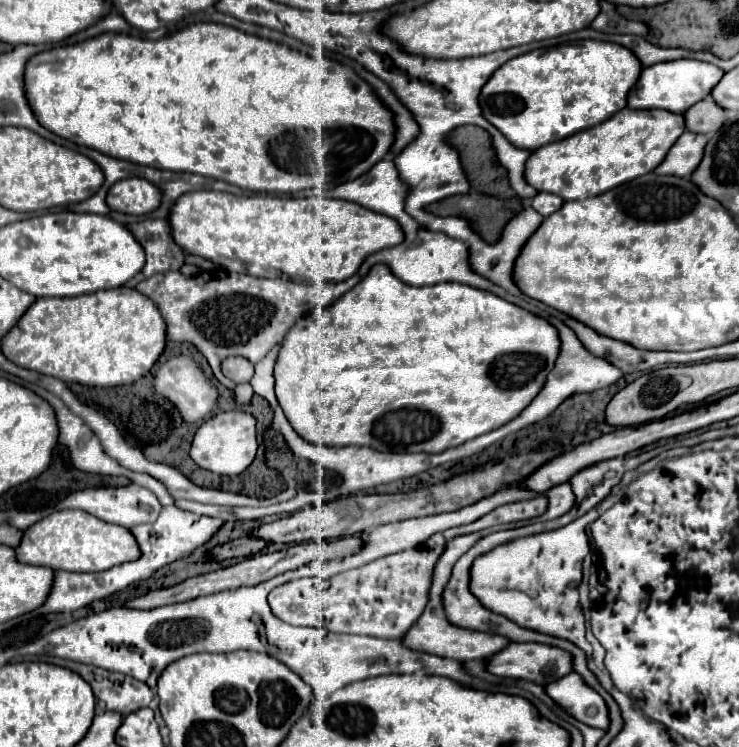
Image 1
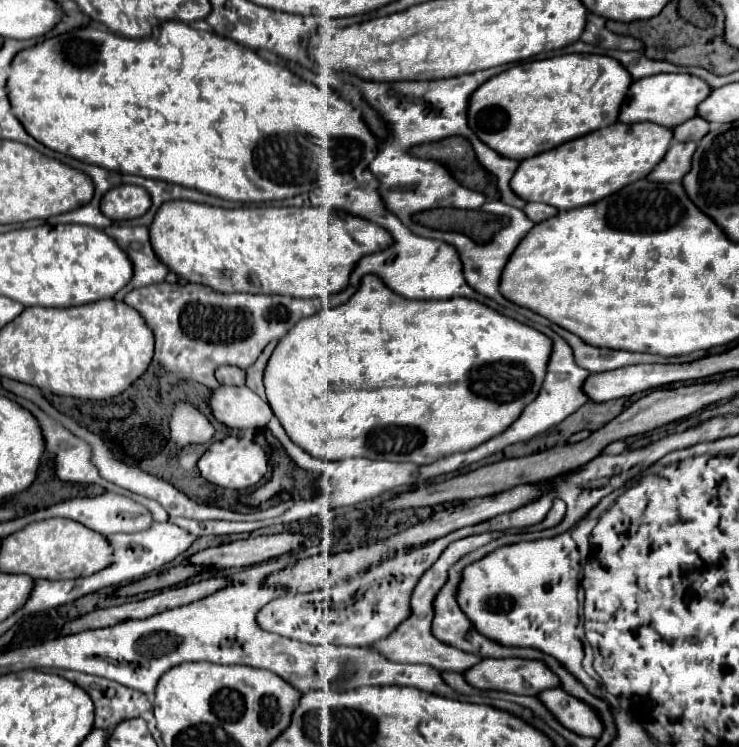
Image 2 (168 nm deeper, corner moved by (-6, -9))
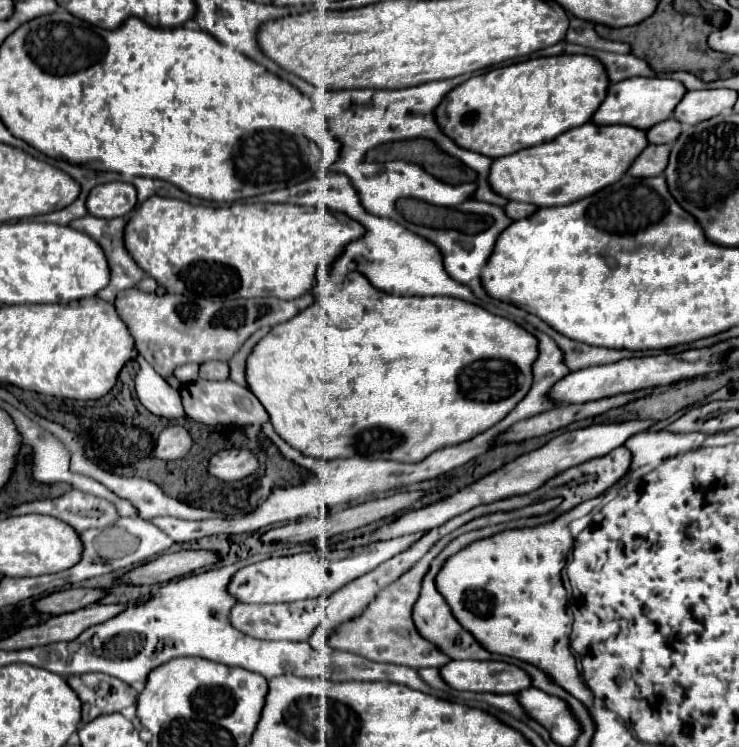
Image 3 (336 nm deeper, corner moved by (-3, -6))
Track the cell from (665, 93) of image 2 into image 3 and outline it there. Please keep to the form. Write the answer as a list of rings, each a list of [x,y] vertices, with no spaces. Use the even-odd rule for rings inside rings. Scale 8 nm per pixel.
[[[626,78],[624,82],[616,82],[610,86],[608,96],[600,110],[594,114],[594,124],[628,124],[634,128],[650,130],[658,122],[664,122],[672,116],[674,108],[682,100],[686,88],[670,78]]]

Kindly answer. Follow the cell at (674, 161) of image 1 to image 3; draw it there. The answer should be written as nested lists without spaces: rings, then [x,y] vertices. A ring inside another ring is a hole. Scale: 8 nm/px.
[[[650,144],[646,150],[634,160],[628,174],[636,178],[650,178],[656,174],[664,174],[664,166],[668,166],[668,154],[672,146],[670,144]]]

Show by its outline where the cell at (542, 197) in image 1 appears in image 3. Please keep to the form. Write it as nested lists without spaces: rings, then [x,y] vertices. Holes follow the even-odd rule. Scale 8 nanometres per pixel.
[[[508,202],[504,212],[512,218],[512,220],[522,220],[528,218],[530,214],[534,214],[534,210],[538,210],[538,206],[532,206],[528,202]]]

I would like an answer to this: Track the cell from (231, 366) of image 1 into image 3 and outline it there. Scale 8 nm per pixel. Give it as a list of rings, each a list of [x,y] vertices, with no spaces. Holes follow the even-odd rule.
[[[204,362],[200,366],[200,378],[204,378],[204,380],[228,380],[230,368],[226,362]]]

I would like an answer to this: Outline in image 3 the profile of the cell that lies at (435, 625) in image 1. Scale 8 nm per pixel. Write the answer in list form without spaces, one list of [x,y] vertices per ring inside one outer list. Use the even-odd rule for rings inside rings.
[[[516,510],[516,512],[498,512],[498,514],[488,514],[488,516],[480,516],[464,526],[460,526],[458,530],[454,530],[450,536],[444,536],[440,538],[432,548],[430,552],[420,560],[416,562],[414,568],[410,568],[404,576],[400,576],[396,582],[392,582],[388,588],[384,588],[380,592],[380,596],[364,610],[364,614],[360,618],[354,618],[350,622],[344,622],[328,640],[326,640],[326,634],[322,630],[318,630],[312,640],[308,640],[314,648],[322,648],[322,646],[332,646],[336,650],[346,650],[346,652],[356,652],[356,654],[362,654],[364,658],[368,660],[374,660],[374,662],[390,662],[390,664],[404,664],[408,668],[426,668],[426,666],[436,666],[436,668],[442,668],[444,664],[450,662],[450,658],[432,642],[428,642],[426,638],[422,638],[414,626],[414,620],[412,620],[412,608],[416,604],[416,598],[420,596],[420,588],[422,588],[422,578],[424,574],[428,572],[428,566],[432,562],[432,558],[436,558],[436,554],[440,554],[440,550],[452,542],[452,538],[458,538],[460,534],[466,534],[468,530],[480,530],[484,526],[494,526],[494,524],[502,524],[502,522],[510,522],[510,520],[516,520],[520,518],[520,512],[522,510]]]

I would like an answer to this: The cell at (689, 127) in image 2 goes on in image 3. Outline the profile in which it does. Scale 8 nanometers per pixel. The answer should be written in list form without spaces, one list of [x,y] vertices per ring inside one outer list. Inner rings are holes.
[[[668,118],[648,130],[648,140],[652,144],[672,144],[682,134],[682,124],[676,118]]]

